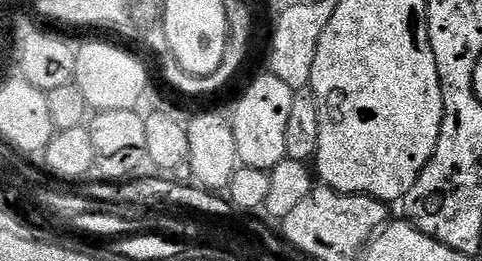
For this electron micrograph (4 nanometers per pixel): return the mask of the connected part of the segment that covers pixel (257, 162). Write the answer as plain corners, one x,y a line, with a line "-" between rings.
264,72
246,88
231,113
237,160
241,166
270,171
284,160
287,152
287,119
291,116
294,90
270,72

